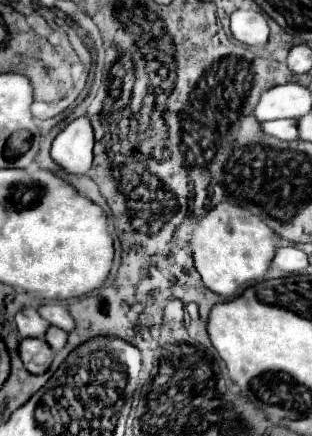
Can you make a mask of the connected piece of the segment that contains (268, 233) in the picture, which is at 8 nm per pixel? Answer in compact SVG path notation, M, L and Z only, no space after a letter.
M228 201L212 207L206 217L196 223L190 241L192 259L204 285L218 295L234 297L250 283L260 281L266 275L276 253L272 235L272 229L244 207L232 205Z

